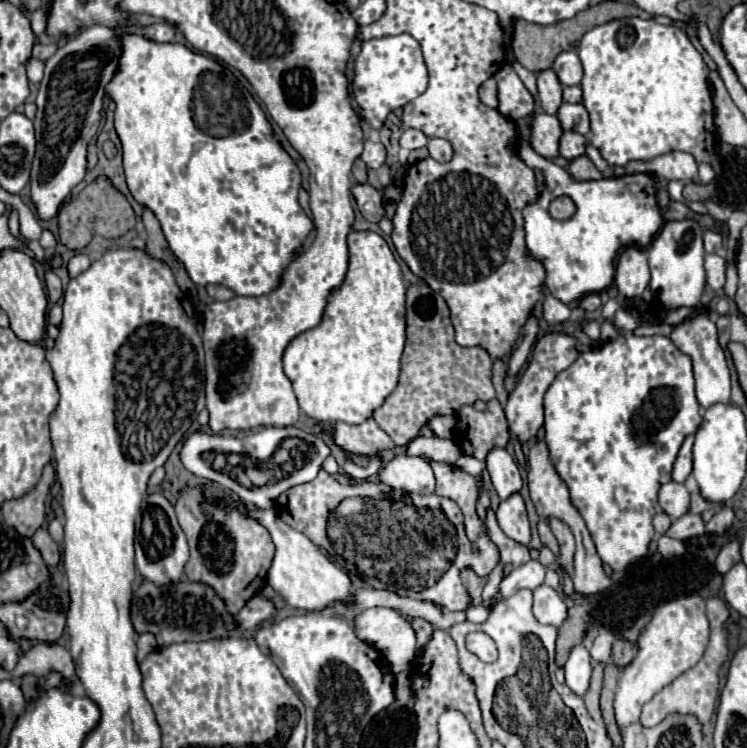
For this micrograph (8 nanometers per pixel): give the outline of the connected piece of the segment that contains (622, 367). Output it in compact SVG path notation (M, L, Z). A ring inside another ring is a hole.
M619 334L615 340L607 342L605 346L589 350L589 352L583 352L567 370L559 372L557 378L553 380L553 384L547 388L547 392L543 396L543 406L545 406L545 424L543 424L543 428L545 428L545 444L549 448L551 464L555 466L555 472L559 474L559 478L565 482L565 486L569 490L571 504L579 510L581 518L585 520L601 560L605 564L609 564L615 572L617 570L625 570L633 562L637 562L637 560L647 556L649 542L655 536L651 520L653 520L655 510L657 510L657 492L659 492L659 488L663 484L667 484L671 480L671 468L673 468L675 456L677 456L685 436L687 434L695 434L699 424L701 424L699 404L697 404L697 398L695 398L695 380L693 380L693 370L691 370L691 358L687 354L683 354L671 342L671 338L667 338L667 336Z

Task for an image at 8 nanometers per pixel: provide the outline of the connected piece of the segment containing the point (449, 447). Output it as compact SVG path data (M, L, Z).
M417 436L415 440L411 440L411 442L407 444L405 454L407 454L407 456L425 454L425 456L437 460L437 462L455 464L455 460L459 458L461 450L459 450L459 446L457 446L453 440L443 440L443 438L437 438L437 436L431 436L431 438Z

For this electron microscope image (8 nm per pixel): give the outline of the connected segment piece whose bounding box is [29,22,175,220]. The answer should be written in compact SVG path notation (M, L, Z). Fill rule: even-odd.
M157 22L153 26L127 26L127 28L105 28L91 26L81 30L77 36L45 62L45 76L39 84L37 114L35 114L35 158L31 166L31 200L41 220L51 220L61 202L69 196L71 188L79 184L87 174L87 142L97 134L101 120L101 100L105 96L105 84L113 78L121 54L119 38L123 32L137 32L155 42L173 42L175 26L169 22Z

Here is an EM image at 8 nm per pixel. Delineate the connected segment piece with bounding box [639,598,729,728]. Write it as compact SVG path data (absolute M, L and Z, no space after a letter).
M709 598L705 606L707 606L707 620L709 620L711 634L709 634L709 642L707 642L707 650L703 652L703 658L695 664L695 668L683 672L679 678L675 678L675 682L671 682L671 686L665 686L659 694L655 694L655 698L651 698L643 706L643 712L639 718L641 726L657 726L669 714L695 714L695 718L699 718L699 724L703 728L709 724L719 696L719 668L727 658L727 632L723 624L729 618L729 610L725 602L719 598Z

